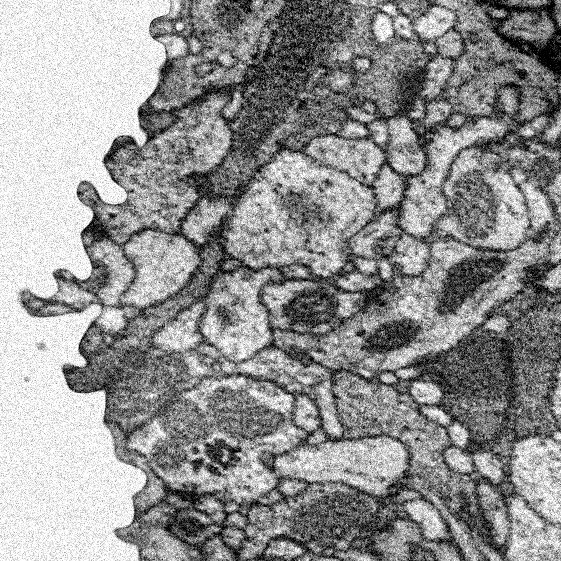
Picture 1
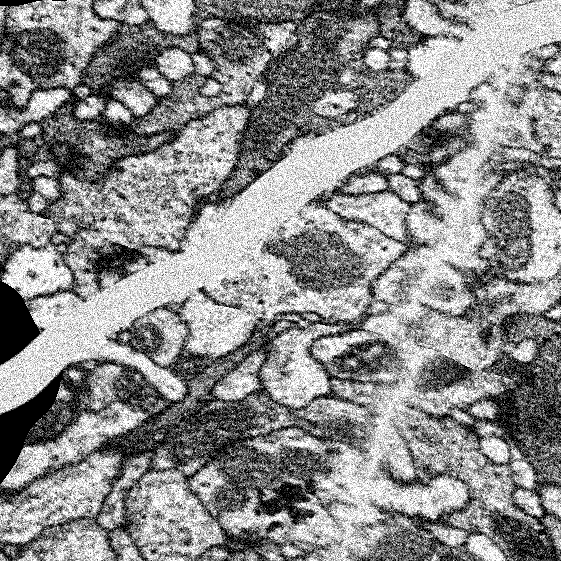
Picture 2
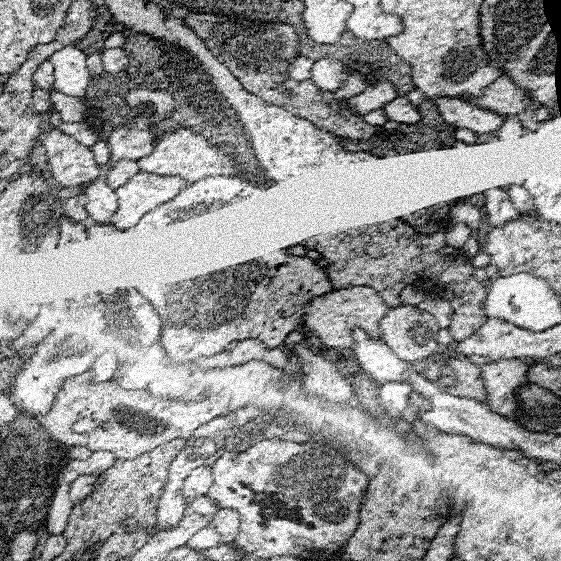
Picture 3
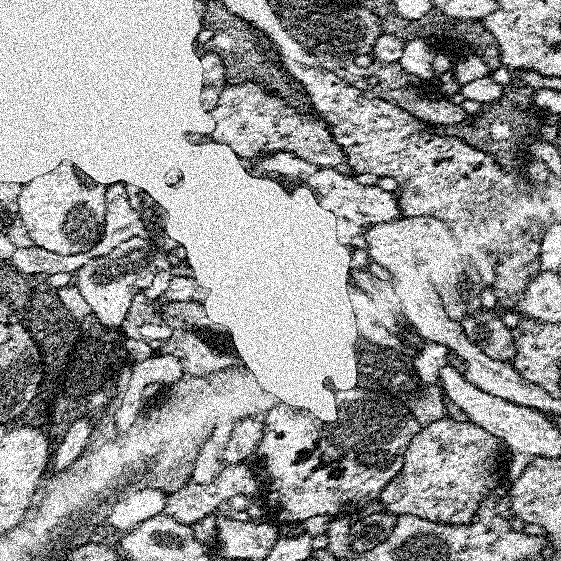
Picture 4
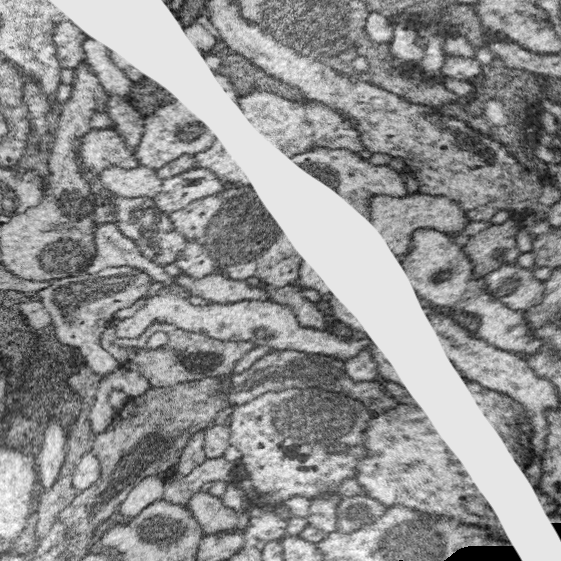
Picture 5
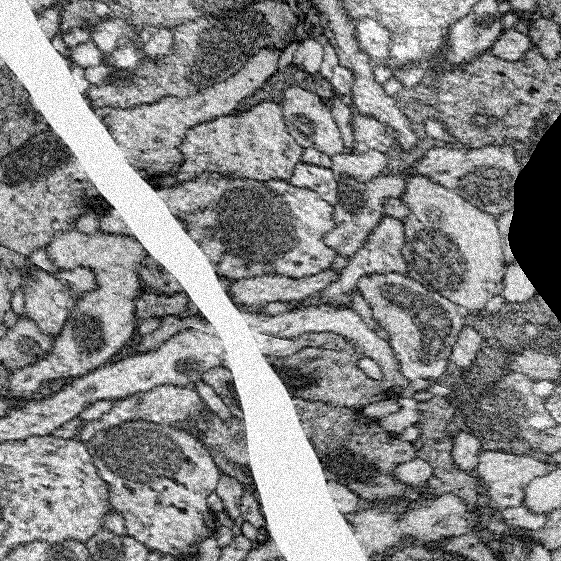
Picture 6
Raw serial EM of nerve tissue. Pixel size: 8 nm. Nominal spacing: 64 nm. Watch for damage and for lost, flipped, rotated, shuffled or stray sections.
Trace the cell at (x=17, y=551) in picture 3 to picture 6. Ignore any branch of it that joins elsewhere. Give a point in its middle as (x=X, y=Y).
(x=467, y=447)

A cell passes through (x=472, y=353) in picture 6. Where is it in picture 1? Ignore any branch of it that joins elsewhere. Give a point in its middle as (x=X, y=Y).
(x=496, y=323)

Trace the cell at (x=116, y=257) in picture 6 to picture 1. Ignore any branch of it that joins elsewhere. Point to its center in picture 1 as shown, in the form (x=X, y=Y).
(x=165, y=264)

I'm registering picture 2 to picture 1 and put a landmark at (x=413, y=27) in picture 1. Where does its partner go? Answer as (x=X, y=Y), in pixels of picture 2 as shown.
(x=415, y=58)

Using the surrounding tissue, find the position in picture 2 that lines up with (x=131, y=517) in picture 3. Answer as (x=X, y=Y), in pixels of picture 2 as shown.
(x=445, y=483)

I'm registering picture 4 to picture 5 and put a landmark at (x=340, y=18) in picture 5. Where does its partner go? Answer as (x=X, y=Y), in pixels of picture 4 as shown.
(x=349, y=32)

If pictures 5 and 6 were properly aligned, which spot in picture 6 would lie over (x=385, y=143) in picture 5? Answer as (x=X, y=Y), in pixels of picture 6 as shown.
(x=159, y=159)

